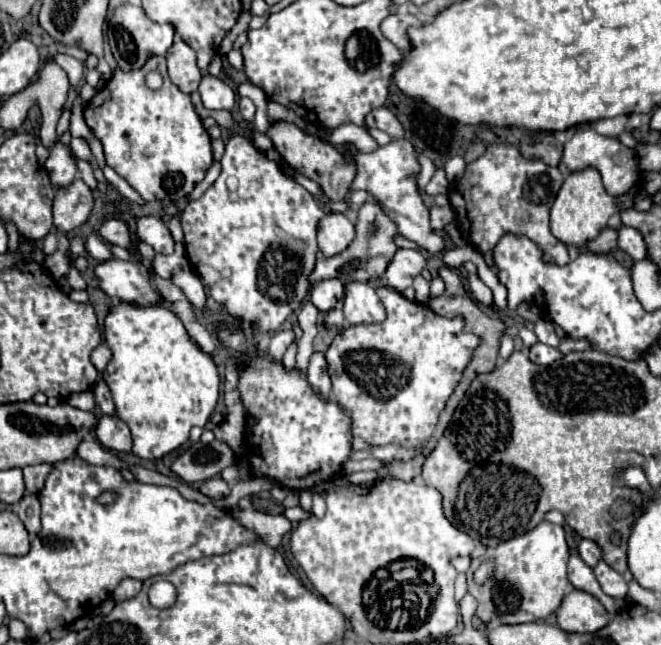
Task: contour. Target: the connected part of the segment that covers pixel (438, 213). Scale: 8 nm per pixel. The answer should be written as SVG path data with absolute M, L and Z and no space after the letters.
M441 206L441 208L431 208L431 228L435 230L435 232L443 232L443 228L447 226L447 224L451 224L451 222L455 222L455 212L453 212L453 208L451 206Z

